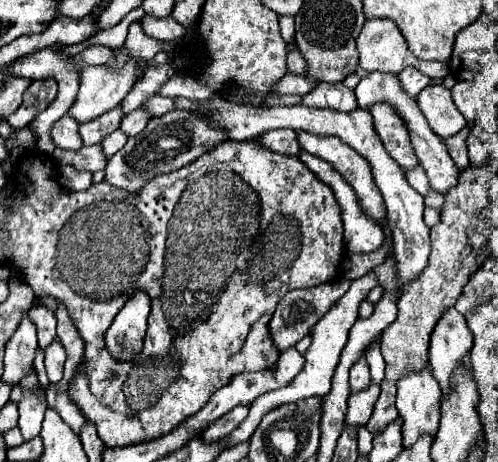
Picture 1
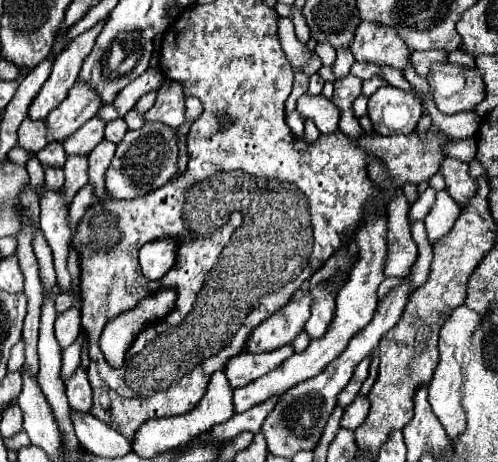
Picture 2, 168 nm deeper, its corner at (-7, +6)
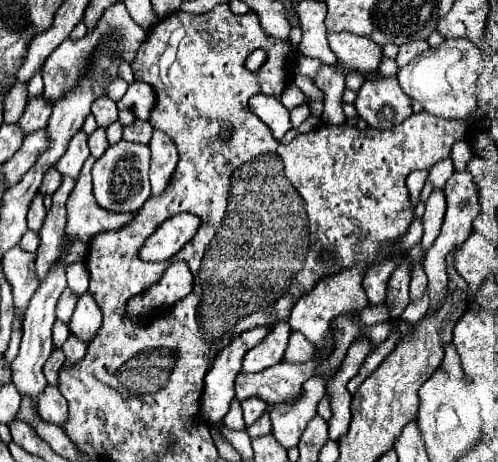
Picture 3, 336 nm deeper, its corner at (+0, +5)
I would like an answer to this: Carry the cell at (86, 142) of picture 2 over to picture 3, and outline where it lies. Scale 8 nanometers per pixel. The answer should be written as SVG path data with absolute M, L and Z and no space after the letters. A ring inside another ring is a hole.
M79 131L77 135L73 135L73 139L69 141L69 147L65 151L65 155L59 159L59 163L55 165L55 169L61 175L71 177L73 181L77 181L79 171L85 163L85 159L89 157L89 147L87 147L87 135L83 131Z

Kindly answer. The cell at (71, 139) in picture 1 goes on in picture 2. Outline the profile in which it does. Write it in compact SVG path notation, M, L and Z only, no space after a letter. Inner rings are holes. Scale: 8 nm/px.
M26 118L18 130L18 146L28 150L30 154L36 154L46 144L48 144L48 124L44 120L32 122Z

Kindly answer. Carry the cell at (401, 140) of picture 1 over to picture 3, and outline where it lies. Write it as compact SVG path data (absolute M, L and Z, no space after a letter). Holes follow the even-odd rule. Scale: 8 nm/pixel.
M375 75L365 79L361 89L357 91L355 109L361 119L369 123L369 127L395 127L413 115L411 99L403 93L395 77Z

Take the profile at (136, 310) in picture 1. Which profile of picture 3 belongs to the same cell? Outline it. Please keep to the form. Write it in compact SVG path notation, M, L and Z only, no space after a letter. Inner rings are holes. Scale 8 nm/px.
M179 213L171 219L167 219L141 247L141 259L143 261L167 261L171 259L185 243L193 239L201 225L201 217L193 213Z

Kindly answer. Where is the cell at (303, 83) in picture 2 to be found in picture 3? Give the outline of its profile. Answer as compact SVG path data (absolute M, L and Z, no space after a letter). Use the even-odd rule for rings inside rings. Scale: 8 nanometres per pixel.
M255 95L249 101L249 109L269 125L269 129L273 131L275 139L283 139L285 133L291 129L291 117L289 111L285 111L285 107L279 103L279 99L275 97L267 97L267 95Z

